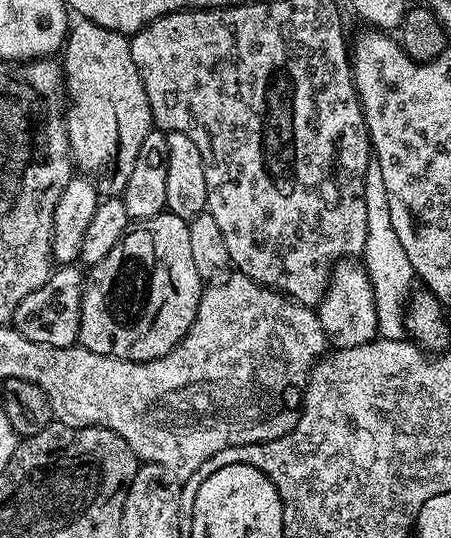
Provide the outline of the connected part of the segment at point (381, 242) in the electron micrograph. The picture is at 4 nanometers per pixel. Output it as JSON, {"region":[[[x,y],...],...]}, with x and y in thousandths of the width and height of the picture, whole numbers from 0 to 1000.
{"region":[[[818,303],[812,316],[812,457],[803,478],[807,500],[829,539],[829,569],[838,584],[836,619],[856,632],[894,632],[900,625],[900,574],[918,541],[925,509],[900,480],[900,465],[865,407],[865,375],[856,368],[856,344],[847,338],[847,316]]]}

